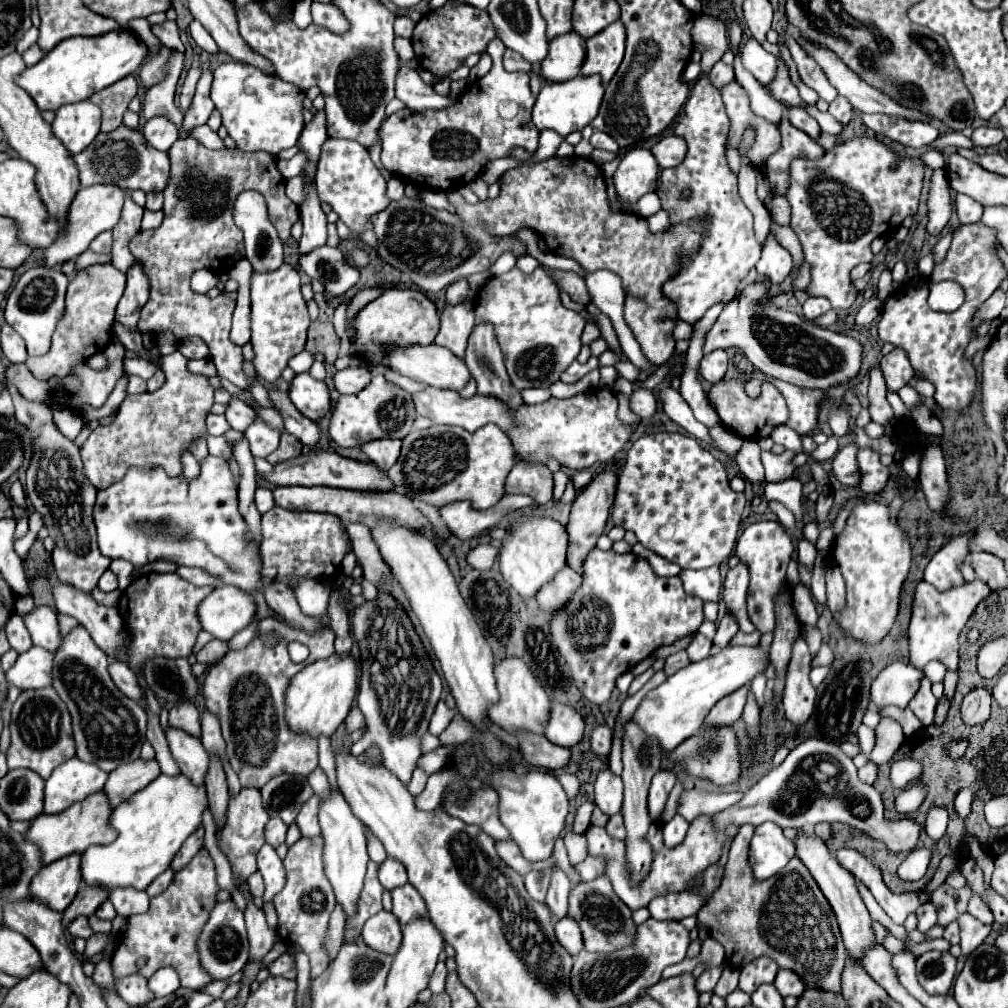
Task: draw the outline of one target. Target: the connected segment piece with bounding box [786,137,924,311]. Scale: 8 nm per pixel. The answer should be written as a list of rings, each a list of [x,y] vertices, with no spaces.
[[[856,137],[838,145],[838,149],[826,153],[820,161],[796,159],[790,165],[790,187],[786,199],[792,207],[790,227],[802,243],[806,261],[810,263],[810,285],[808,295],[826,297],[832,303],[832,309],[848,309],[858,291],[850,283],[850,271],[858,263],[870,263],[872,251],[870,243],[888,231],[892,225],[890,219],[898,215],[912,215],[918,211],[918,199],[924,179],[924,163],[920,159],[898,159],[882,141]]]

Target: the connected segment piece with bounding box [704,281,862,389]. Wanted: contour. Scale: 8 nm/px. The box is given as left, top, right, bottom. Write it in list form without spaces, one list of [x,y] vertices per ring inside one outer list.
[[[764,281],[748,283],[740,291],[740,295],[736,295],[730,303],[724,305],[718,321],[714,323],[714,327],[706,335],[704,353],[710,353],[714,349],[724,349],[724,351],[738,349],[762,373],[766,373],[766,375],[770,375],[774,379],[788,381],[788,383],[798,385],[798,387],[808,387],[808,389],[828,389],[832,385],[850,381],[852,377],[858,375],[858,371],[860,371],[860,357],[862,357],[862,345],[856,339],[840,335],[840,333],[834,333],[834,331],[824,329],[824,327],[818,327],[812,321],[802,321],[796,313],[780,311],[772,301],[774,299],[770,297]]]

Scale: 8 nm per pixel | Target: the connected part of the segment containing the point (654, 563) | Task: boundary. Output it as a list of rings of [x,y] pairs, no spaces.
[[[636,543],[636,545],[632,547],[632,553],[636,553],[636,555],[640,555],[640,557],[644,557],[644,559],[650,563],[650,567],[654,569],[654,573],[656,573],[658,577],[674,577],[674,575],[678,575],[678,573],[682,571],[678,565],[674,565],[674,563],[670,563],[670,561],[662,559],[660,555],[652,553],[650,549],[642,547],[640,543]]]

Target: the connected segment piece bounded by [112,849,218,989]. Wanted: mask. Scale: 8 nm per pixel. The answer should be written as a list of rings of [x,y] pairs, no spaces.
[[[202,849],[184,869],[174,873],[174,879],[166,891],[150,899],[150,909],[142,915],[128,917],[126,931],[112,955],[114,977],[124,977],[130,973],[142,973],[146,979],[152,977],[162,967],[172,967],[178,971],[184,987],[200,989],[212,981],[212,977],[200,967],[196,953],[196,939],[204,927],[210,909],[216,903],[216,871],[214,861],[206,849]]]

